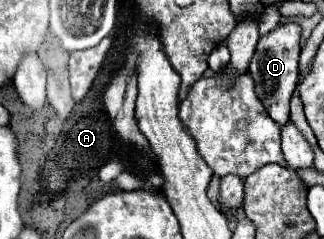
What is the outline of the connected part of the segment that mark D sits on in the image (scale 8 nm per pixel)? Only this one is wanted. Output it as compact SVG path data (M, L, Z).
M284 24L262 36L250 64L254 90L266 108L266 114L282 128L290 120L290 98L298 82L298 56L300 56L300 26Z

